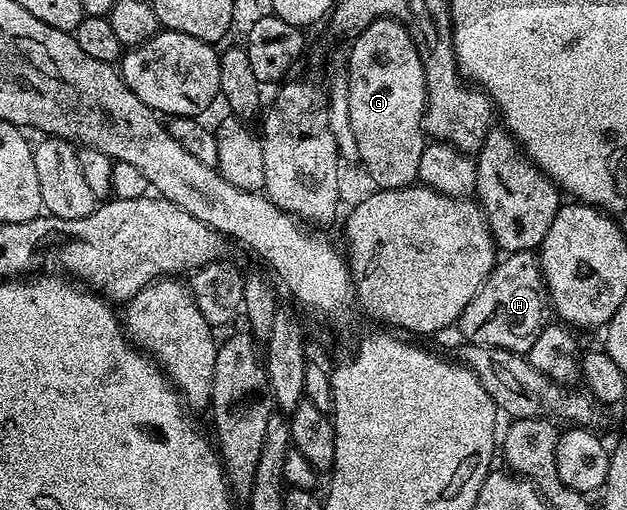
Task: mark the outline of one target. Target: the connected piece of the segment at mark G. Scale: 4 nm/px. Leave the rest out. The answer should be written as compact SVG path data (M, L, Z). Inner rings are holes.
M386 17L377 19L362 31L358 31L352 43L353 48L347 51L350 113L351 127L358 143L360 166L373 178L377 189L414 186L418 182L419 157L423 157L423 149L427 142L425 103L429 99L429 91L425 88L423 61L419 57L415 41L409 36L406 24Z

